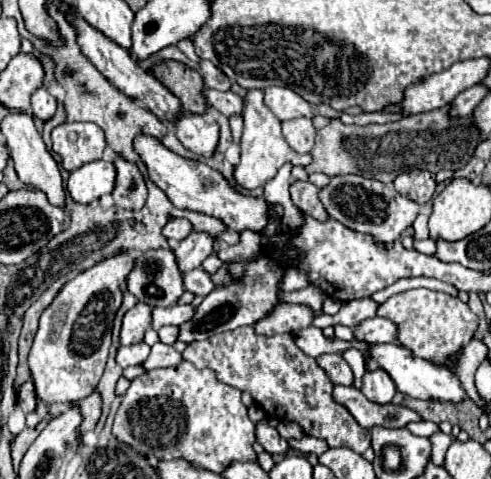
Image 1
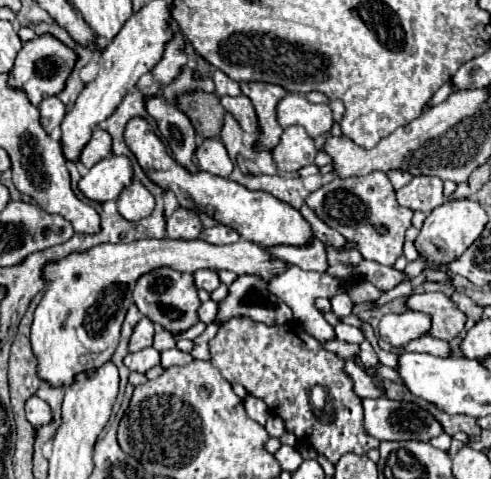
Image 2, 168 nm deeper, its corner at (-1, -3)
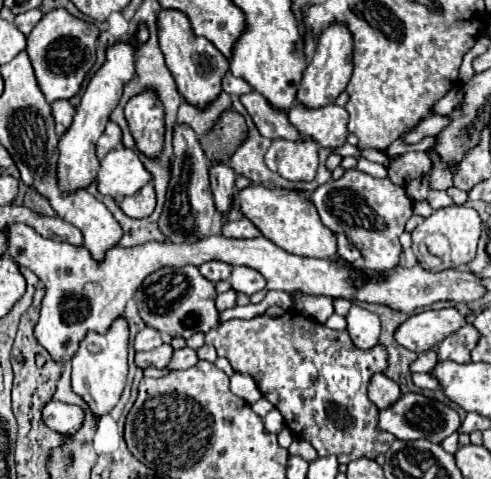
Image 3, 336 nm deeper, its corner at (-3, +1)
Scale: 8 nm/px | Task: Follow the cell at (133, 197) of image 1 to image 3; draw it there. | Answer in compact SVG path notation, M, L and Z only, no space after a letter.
M148 182L140 192L126 196L118 206L130 218L148 218L154 212L154 206L156 206L152 182Z

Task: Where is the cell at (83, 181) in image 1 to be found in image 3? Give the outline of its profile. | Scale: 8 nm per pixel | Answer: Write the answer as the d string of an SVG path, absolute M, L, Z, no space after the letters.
M114 148L108 152L96 172L98 192L112 196L116 202L136 194L146 182L150 182L150 174L130 148Z

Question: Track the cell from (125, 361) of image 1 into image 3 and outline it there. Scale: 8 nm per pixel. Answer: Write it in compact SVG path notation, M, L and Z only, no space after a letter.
M162 344L162 346L146 350L146 352L136 352L134 360L136 360L138 368L166 368L170 356L172 356L172 346Z

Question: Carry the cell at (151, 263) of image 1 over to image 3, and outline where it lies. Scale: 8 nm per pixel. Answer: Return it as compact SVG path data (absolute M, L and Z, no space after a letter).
M196 266L180 268L160 268L144 278L142 286L136 290L134 300L142 320L162 332L164 336L190 338L194 332L208 332L218 326L218 310L214 306L216 290L210 280L206 280Z

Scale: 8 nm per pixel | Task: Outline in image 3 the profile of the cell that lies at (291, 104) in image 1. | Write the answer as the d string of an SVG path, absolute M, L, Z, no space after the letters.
M296 102L288 110L288 120L302 136L316 140L320 146L338 148L346 142L348 112L338 104L308 108Z

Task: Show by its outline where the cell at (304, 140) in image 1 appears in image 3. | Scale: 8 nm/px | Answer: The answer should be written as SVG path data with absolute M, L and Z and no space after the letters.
M304 138L298 142L274 140L266 152L266 166L286 180L312 180L318 168L318 144L312 138Z

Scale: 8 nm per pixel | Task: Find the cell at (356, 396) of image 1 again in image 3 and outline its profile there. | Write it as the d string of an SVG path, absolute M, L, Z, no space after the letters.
M410 392L410 394L402 394L394 404L380 410L378 428L384 430L384 432L390 432L398 440L428 438L432 442L442 442L446 436L450 436L452 432L456 432L460 428L460 418L446 404Z

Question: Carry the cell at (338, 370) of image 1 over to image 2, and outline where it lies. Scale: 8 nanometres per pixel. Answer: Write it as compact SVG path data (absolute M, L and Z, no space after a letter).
M352 360L346 362L346 372L350 372L350 378L354 380L354 392L364 400L364 398L380 398L384 396L384 386L366 370L356 366Z

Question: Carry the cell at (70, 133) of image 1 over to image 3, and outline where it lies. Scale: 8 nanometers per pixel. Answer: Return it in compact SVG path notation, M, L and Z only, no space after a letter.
M108 122L104 134L102 134L100 140L96 142L96 156L102 160L110 150L114 150L114 148L120 144L120 140L122 140L120 128L118 128L114 122Z

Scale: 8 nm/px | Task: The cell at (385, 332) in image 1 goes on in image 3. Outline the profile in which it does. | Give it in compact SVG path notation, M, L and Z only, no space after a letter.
M442 308L442 310L426 310L412 314L406 322L402 322L394 338L400 346L424 352L444 340L448 334L456 332L464 324L464 318L456 308Z

